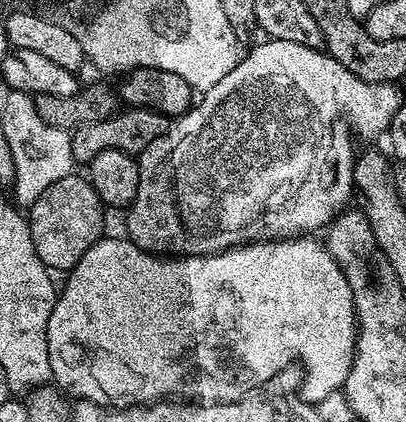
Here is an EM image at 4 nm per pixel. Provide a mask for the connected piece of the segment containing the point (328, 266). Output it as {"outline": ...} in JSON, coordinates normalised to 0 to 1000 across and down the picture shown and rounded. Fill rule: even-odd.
{"outline":[[[722,557],[707,566],[643,566],[628,576],[594,576],[579,585],[552,590],[542,600],[505,600],[490,609],[426,607],[406,614],[401,607],[345,592],[323,569],[293,571],[286,562],[259,559],[236,571],[197,607],[185,630],[165,649],[167,668],[145,687],[121,742],[118,770],[177,770],[177,846],[167,846],[167,865],[187,865],[187,874],[167,874],[167,903],[192,893],[192,851],[217,851],[227,841],[227,808],[266,808],[266,855],[256,855],[256,884],[227,908],[227,917],[187,912],[185,938],[214,943],[219,953],[286,955],[298,941],[305,955],[382,955],[426,943],[429,927],[404,912],[404,882],[424,900],[433,919],[436,943],[461,945],[473,955],[539,955],[576,950],[599,941],[613,924],[650,915],[650,893],[680,882],[682,870],[702,867],[719,836],[739,836],[749,855],[759,855],[759,893],[778,893],[778,941],[788,948],[828,924],[845,924],[847,900],[867,867],[877,839],[877,730],[867,725],[867,682],[847,659],[837,628],[808,600],[796,578],[788,581],[759,557]],[[296,609],[315,609],[318,628],[296,628]]]}

